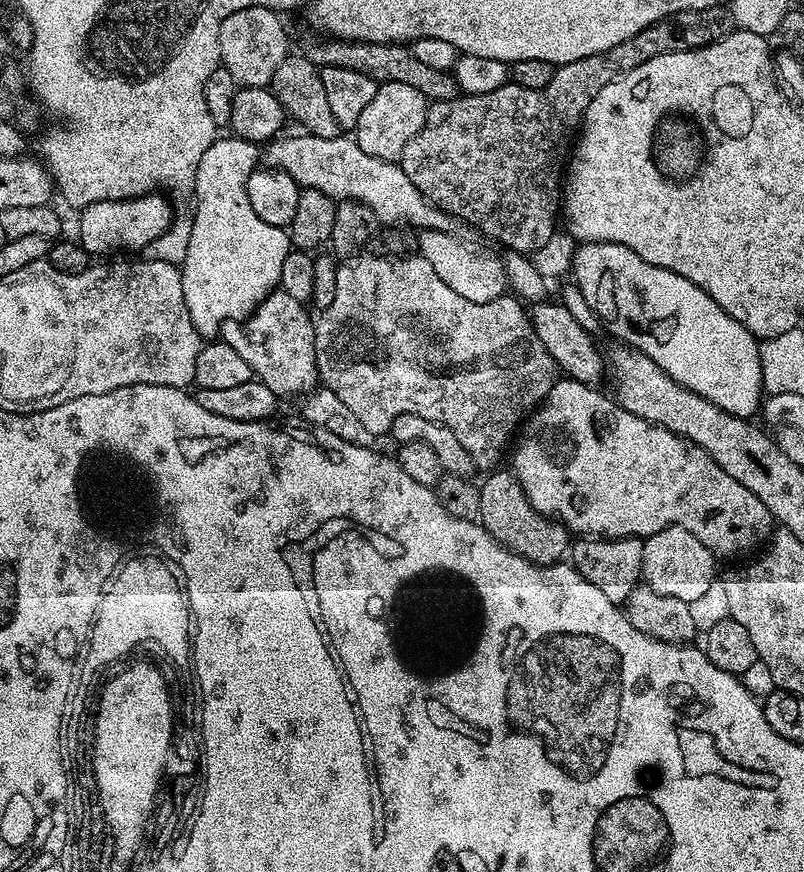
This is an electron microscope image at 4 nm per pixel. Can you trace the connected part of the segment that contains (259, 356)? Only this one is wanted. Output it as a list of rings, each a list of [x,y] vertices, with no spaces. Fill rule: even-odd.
[[[282,291],[270,293],[266,299],[252,312],[251,316],[242,320],[228,320],[220,328],[219,339],[225,340],[234,351],[244,359],[254,373],[255,379],[261,380],[264,385],[278,398],[284,396],[303,397],[317,387],[316,375],[316,351],[314,350],[314,327],[313,317],[308,317],[309,309],[298,298],[290,298],[290,294]]]

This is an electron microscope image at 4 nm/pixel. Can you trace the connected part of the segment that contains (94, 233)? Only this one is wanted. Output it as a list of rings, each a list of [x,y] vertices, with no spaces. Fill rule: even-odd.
[[[155,192],[134,199],[92,203],[79,213],[78,242],[94,256],[118,250],[147,249],[168,231],[174,219],[174,211],[163,198],[166,199],[161,193]]]

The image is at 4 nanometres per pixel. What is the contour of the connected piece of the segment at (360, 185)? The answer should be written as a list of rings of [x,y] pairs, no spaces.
[[[284,134],[272,140],[263,149],[263,163],[269,168],[282,170],[290,178],[294,178],[294,182],[301,188],[322,190],[322,194],[337,202],[357,200],[370,206],[381,225],[407,226],[413,230],[433,228],[439,232],[453,231],[453,217],[431,204],[422,194],[422,190],[418,190],[418,186],[414,186],[414,182],[406,178],[399,163],[366,154],[366,150],[362,150],[362,146],[358,146],[355,139],[348,137],[347,140],[347,135],[344,134],[334,138],[299,135]]]

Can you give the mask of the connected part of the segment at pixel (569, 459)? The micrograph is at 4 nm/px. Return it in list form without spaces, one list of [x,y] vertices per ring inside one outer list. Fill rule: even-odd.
[[[571,378],[557,379],[539,408],[527,417],[522,435],[511,449],[510,468],[534,510],[563,524],[569,533],[580,538],[647,538],[673,524],[690,530],[717,558],[755,553],[771,537],[774,521],[770,510],[762,506],[760,499],[746,490],[742,482],[730,478],[706,450],[662,426],[630,414],[611,395],[603,396],[600,390]],[[559,440],[560,464],[556,464]]]

